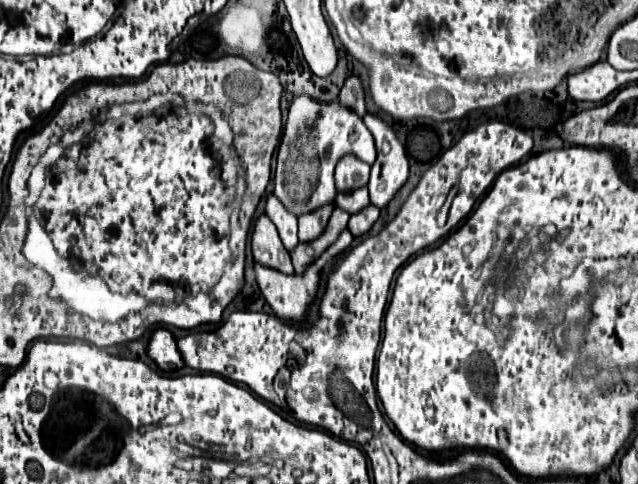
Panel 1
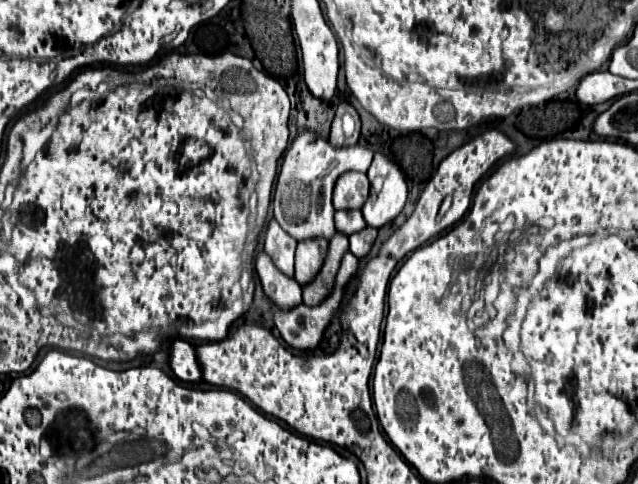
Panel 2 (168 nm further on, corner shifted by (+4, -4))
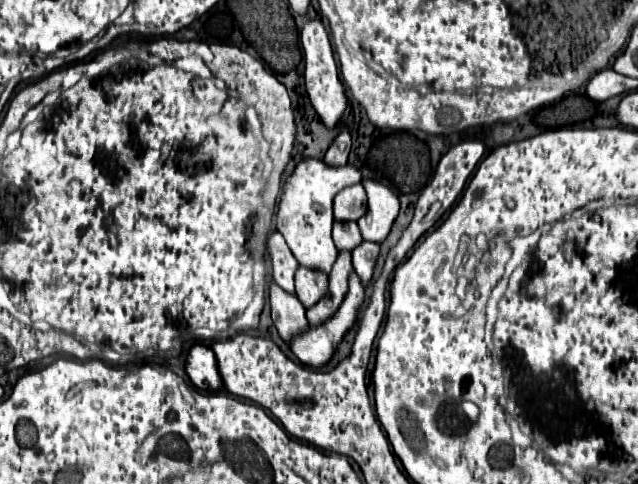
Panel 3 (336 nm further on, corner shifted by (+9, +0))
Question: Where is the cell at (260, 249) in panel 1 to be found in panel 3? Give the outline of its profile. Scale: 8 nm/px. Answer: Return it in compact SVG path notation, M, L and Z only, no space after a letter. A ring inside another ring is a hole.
M270 284L270 308L272 308L272 320L278 328L278 334L284 342L288 342L294 332L302 332L302 328L308 328L306 320L306 308L298 300L296 294L284 292L278 284Z

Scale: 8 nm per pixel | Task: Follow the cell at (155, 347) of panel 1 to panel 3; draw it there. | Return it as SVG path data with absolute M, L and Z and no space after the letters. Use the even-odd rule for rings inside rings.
M192 346L186 356L186 374L190 382L206 392L222 390L222 380L218 380L218 368L214 368L214 354L208 346Z

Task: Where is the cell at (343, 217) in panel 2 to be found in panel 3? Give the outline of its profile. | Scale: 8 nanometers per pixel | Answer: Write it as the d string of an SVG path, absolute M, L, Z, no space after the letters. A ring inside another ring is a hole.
M334 222L332 228L332 236L334 236L334 244L336 248L346 248L352 250L362 242L362 234L358 232L358 224L356 222Z

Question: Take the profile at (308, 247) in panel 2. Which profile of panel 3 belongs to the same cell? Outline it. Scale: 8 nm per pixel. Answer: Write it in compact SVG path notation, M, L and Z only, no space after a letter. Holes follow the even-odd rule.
M298 266L294 282L298 300L302 300L304 308L310 308L310 304L316 304L326 294L326 272L322 270Z

